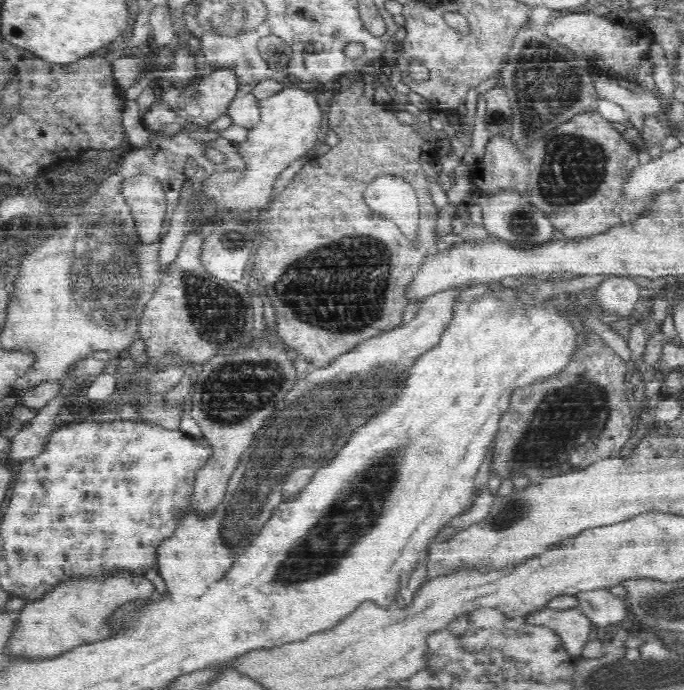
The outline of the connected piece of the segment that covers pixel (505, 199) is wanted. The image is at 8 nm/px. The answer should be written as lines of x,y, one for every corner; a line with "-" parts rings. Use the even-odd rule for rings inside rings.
500,191
487,198
476,193
472,198
472,204
480,206
483,212
483,227
491,242
509,243
510,247
518,251
528,251
552,241
555,228
548,217
516,191

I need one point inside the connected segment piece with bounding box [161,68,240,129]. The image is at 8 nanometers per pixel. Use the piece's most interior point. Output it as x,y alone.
216,90

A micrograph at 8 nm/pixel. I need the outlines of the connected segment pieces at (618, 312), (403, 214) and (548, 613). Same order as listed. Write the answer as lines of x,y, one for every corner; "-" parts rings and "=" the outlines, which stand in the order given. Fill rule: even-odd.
631,277
604,280
593,293
606,317
632,316
637,302
642,301
638,284
=
378,176
368,184
364,198
374,212
392,220
408,238
414,238
418,228
418,198
404,178
=
578,607
566,610
546,608
537,613
529,613
522,620
555,632
568,656
574,659
581,656
591,631
591,620

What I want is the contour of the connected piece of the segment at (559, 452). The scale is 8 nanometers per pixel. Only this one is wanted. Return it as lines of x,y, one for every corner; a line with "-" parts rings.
592,330
584,338
584,346
573,349
568,364
560,372
536,384
512,389
510,408
502,416
494,437
490,474
500,477
500,480
512,481
514,475
520,474
527,476
530,482
541,481
544,477
586,468
593,461
620,456
635,428
635,418
626,398
629,387
625,378
627,362
606,346
600,336
592,334

